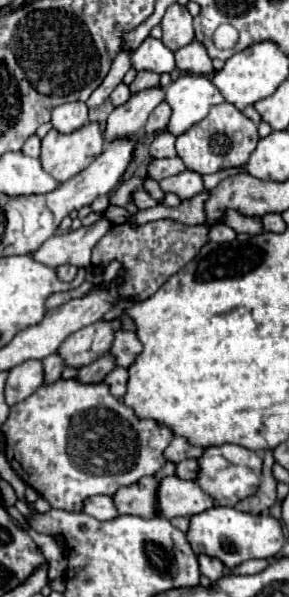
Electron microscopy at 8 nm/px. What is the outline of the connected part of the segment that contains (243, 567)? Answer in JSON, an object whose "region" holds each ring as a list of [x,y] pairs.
{"region":[[[249,559],[245,563],[241,563],[239,567],[235,567],[231,573],[237,573],[237,575],[253,575],[257,571],[263,571],[271,561],[269,559]]]}

